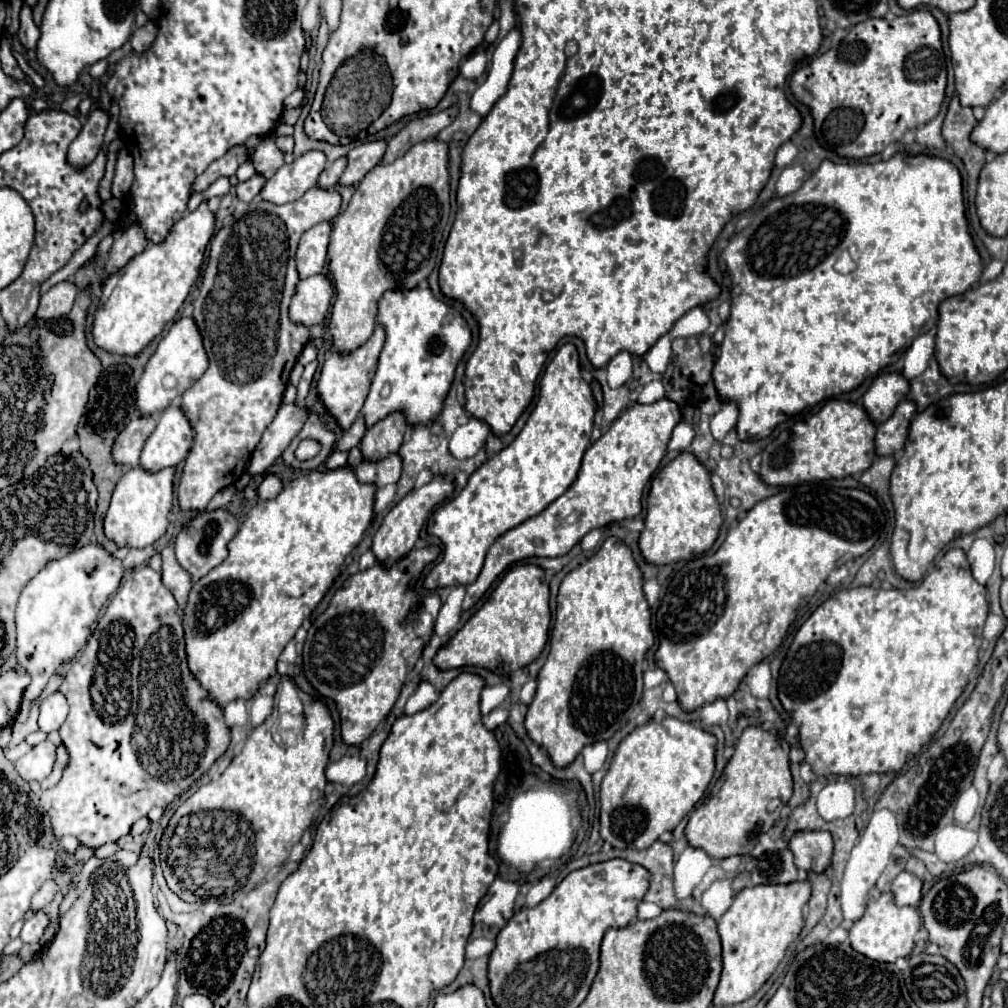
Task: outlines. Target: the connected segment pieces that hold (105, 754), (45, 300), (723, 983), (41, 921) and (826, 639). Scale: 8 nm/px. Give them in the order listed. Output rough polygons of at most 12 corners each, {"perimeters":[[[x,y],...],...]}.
{"perimeters":[[[160,573],[122,581],[58,691],[40,795],[96,849],[226,753]],[[70,281],[54,285],[40,297],[38,319],[70,313],[78,287]],[[810,883],[742,889],[718,921],[714,1007],[768,981],[804,927]],[[36,911],[24,923],[20,939],[38,943],[48,927],[48,915]],[[962,549],[798,629],[778,699],[816,777],[934,737],[988,615]]]}

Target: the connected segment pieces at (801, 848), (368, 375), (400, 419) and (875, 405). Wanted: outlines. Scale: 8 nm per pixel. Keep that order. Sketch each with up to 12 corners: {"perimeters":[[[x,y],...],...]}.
{"perimeters":[[[828,831],[798,833],[790,841],[794,863],[806,873],[832,865]],[[386,333],[354,353],[332,351],[316,383],[322,405],[348,429],[366,401]],[[392,413],[370,427],[360,441],[364,459],[396,453],[408,423]],[[900,373],[872,381],[862,407],[880,425],[906,397]]]}

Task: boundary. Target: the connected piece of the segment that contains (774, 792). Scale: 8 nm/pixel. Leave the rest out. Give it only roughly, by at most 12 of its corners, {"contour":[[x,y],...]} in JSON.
{"contour":[[744,729],[684,829],[714,861],[752,853],[792,795],[776,733]]}

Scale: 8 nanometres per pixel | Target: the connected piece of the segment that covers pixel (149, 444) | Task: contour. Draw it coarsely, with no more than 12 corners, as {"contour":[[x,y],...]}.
{"contour":[[180,407],[158,415],[140,455],[156,473],[176,467],[192,445],[192,427]]}

